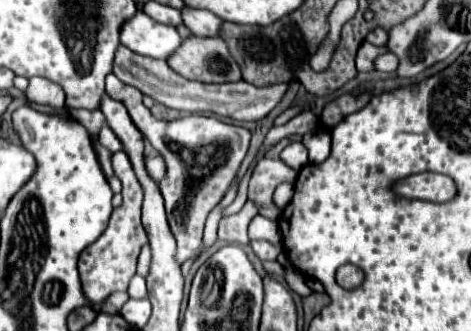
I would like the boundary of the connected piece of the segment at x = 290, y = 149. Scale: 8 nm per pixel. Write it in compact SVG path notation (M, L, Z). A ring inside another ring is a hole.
M289 143L281 151L280 159L285 161L291 169L301 171L307 165L307 147L303 143Z

